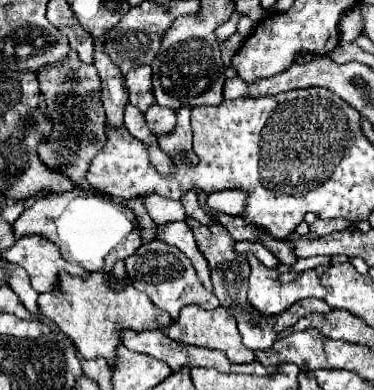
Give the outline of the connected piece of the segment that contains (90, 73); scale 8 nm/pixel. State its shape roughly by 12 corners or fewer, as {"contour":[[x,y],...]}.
{"contour":[[71,50],[39,70],[45,164],[81,184],[107,142],[101,82]]}

